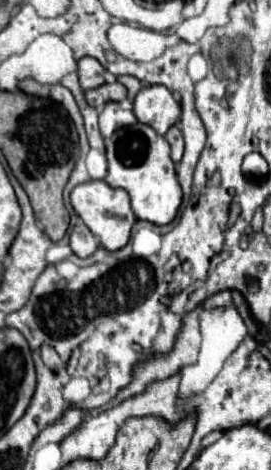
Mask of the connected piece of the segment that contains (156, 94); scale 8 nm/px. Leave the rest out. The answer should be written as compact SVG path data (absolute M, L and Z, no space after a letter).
M164 85L144 87L134 99L136 119L150 125L160 135L164 135L180 119L180 111L178 101Z

